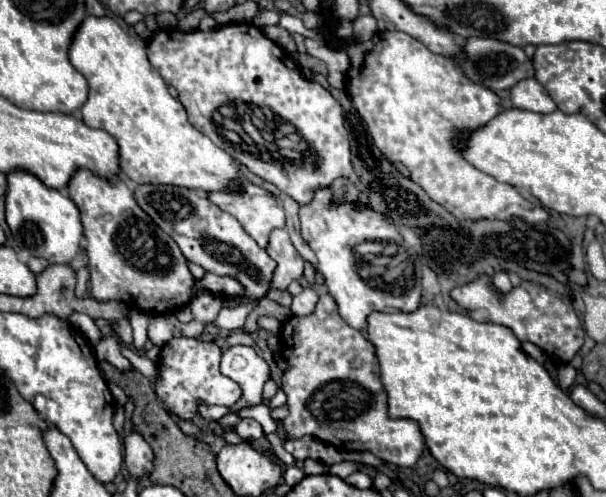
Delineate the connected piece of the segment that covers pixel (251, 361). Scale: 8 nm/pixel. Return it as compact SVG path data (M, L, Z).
M232 346L224 350L220 372L232 378L242 388L240 400L230 408L232 412L238 412L242 408L256 406L262 402L262 386L270 378L270 368L266 360L256 354L254 348Z

